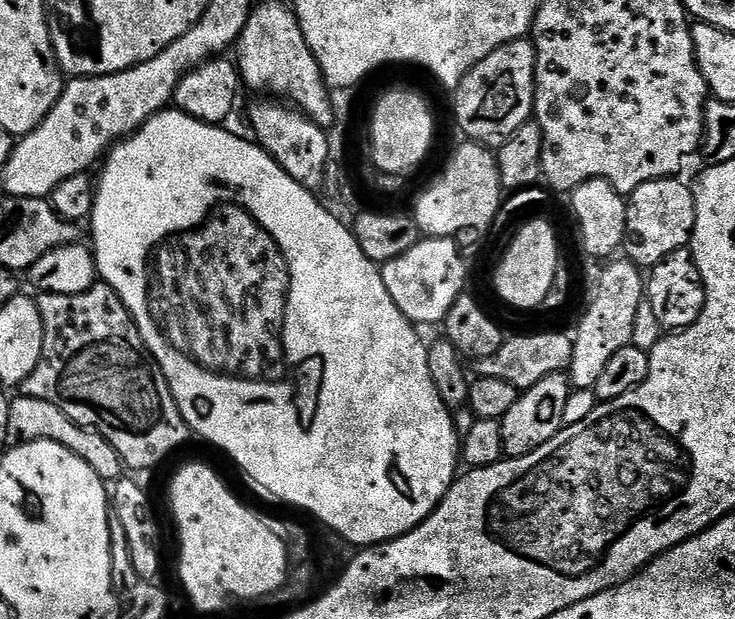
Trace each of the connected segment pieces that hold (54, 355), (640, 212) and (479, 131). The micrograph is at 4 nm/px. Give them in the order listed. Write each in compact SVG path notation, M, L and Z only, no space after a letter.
M98 282L82 294L41 292L35 302L42 314L42 358L30 378L24 380L23 395L51 402L70 422L102 434L122 458L125 469L131 471L133 468L140 472L162 463L175 448L187 442L190 429L170 394L170 386L142 342L134 318L110 285Z
M680 178L651 180L638 186L638 190L634 190L626 200L628 213L623 255L641 270L650 270L670 258L670 254L688 248L696 225L696 203L692 194L693 189L689 185L687 188Z
M531 39L503 44L494 54L482 58L454 90L456 124L469 141L499 146L509 140L526 121L533 119L536 102L536 48Z

